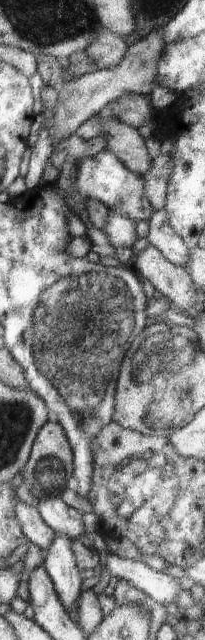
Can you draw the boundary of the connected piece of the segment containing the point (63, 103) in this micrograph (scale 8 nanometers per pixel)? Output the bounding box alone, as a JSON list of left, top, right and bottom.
[54,29,164,139]

